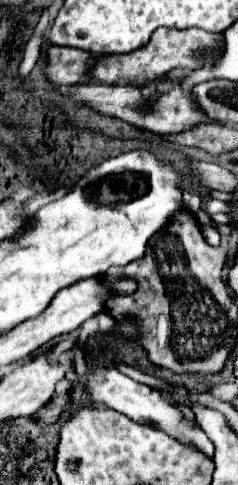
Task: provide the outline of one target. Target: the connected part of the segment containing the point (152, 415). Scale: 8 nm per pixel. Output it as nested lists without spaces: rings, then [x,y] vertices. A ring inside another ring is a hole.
[[[95,367],[89,375],[89,383],[87,389],[91,393],[91,397],[95,401],[105,403],[109,409],[119,411],[123,415],[127,415],[129,419],[137,421],[137,423],[147,423],[153,425],[157,429],[163,429],[169,437],[173,437],[175,441],[183,443],[183,445],[193,445],[197,451],[201,451],[207,457],[213,457],[213,443],[209,441],[209,437],[205,435],[205,431],[201,431],[201,427],[197,427],[193,421],[189,421],[167,397],[163,397],[157,389],[151,389],[143,383],[133,381],[131,377],[123,375],[117,369],[105,369],[105,367]]]

